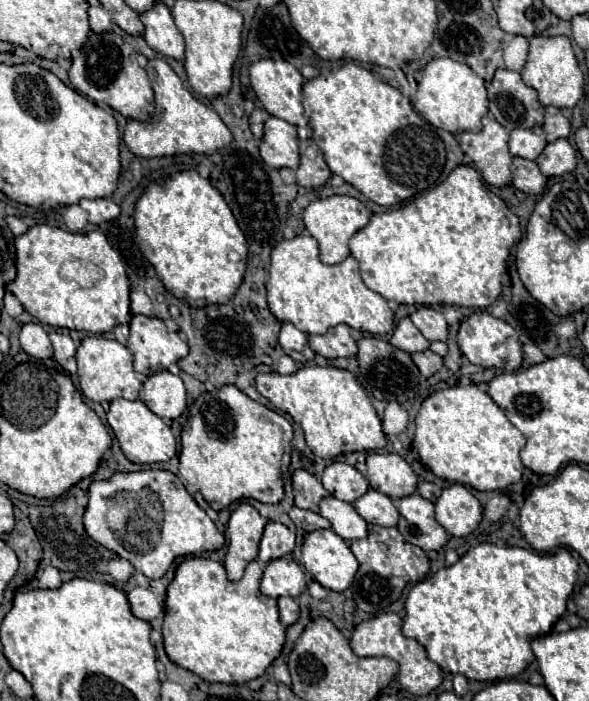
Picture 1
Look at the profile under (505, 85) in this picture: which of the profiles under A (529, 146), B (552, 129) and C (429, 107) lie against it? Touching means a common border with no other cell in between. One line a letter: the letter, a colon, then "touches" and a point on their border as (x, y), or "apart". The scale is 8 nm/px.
A: touches (525, 128)
B: touches (543, 116)
C: touches (488, 100)

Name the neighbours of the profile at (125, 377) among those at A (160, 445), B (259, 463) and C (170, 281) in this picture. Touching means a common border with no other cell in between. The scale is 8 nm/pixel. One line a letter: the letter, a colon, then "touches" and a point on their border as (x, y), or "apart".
A: touches (124, 398)
B: apart
C: apart

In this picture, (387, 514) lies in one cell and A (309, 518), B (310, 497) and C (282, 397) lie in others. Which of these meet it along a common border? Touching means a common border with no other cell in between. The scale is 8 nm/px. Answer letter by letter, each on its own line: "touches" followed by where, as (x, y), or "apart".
A: apart
B: apart
C: apart

